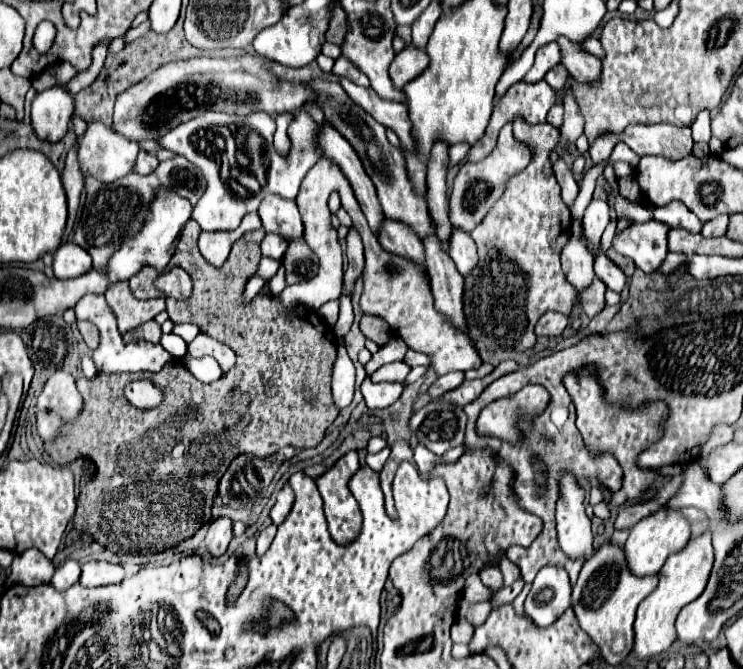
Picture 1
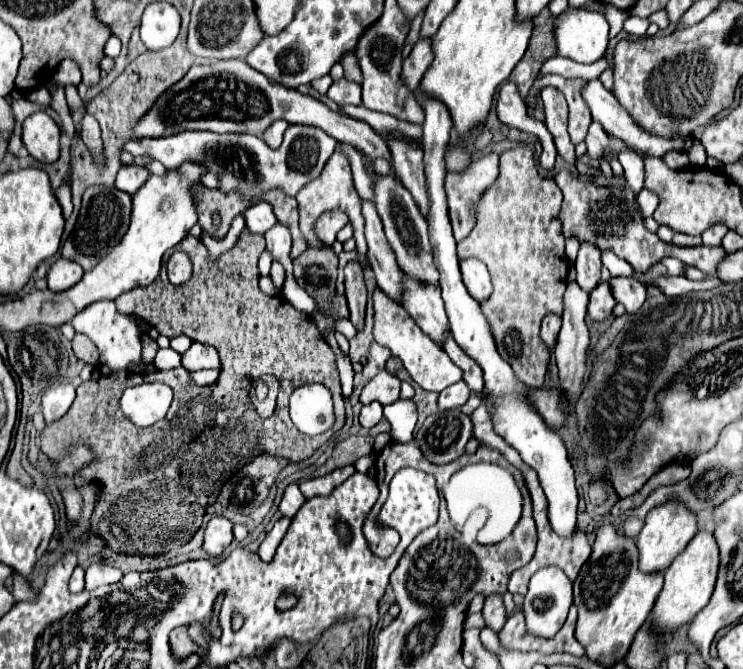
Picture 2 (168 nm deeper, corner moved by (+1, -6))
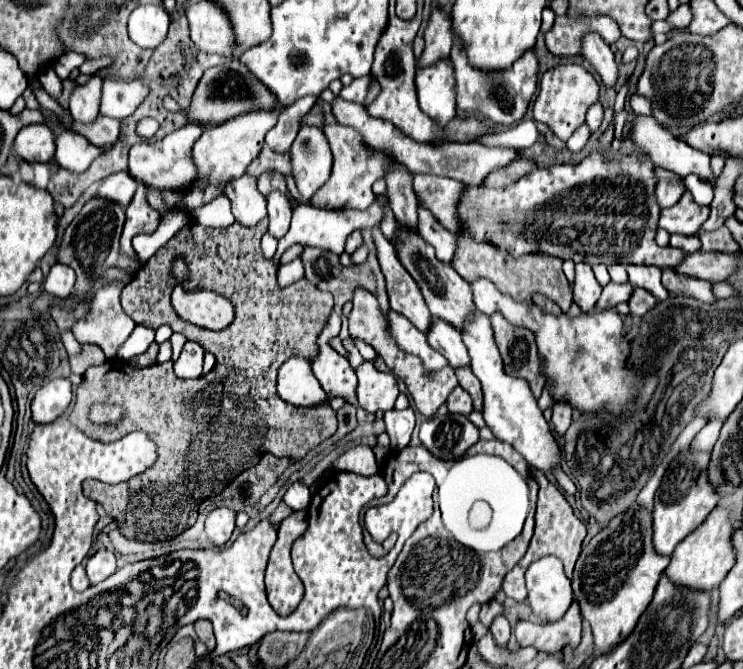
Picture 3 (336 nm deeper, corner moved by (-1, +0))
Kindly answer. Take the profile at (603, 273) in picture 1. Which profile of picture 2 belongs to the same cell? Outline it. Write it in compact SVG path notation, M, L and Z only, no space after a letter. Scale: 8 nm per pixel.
M610 278L616 302L624 304L628 314L634 314L646 300L646 286L636 278Z

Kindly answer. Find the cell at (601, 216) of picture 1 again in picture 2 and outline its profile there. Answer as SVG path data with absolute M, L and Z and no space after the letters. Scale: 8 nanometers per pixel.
M588 242L580 244L574 270L576 270L576 282L584 292L592 292L596 284L600 284L600 268L602 262L600 262L598 248L594 248Z

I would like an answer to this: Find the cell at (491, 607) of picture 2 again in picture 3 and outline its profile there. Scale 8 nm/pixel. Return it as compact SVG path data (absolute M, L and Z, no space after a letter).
M502 614L496 616L494 622L492 622L492 626L490 626L490 632L494 634L496 642L498 642L500 646L504 646L504 644L508 642L508 638L510 638L510 624L508 624L508 620L506 620Z

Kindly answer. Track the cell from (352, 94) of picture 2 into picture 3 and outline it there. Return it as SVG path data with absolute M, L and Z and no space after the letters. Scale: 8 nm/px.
M362 76L362 78L354 78L350 86L344 86L342 92L340 92L340 98L342 100L348 100L348 102L364 102L366 98L366 90L368 90L368 78Z

